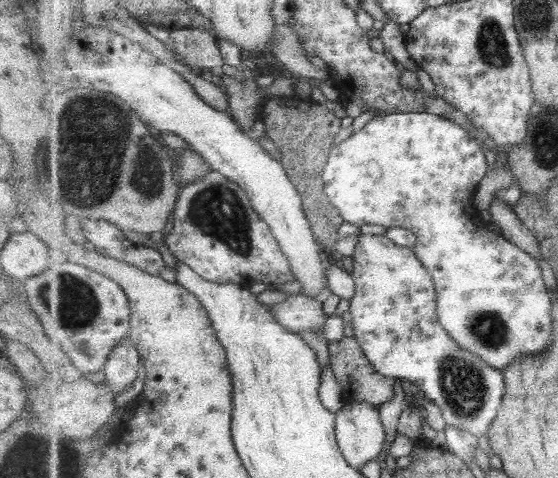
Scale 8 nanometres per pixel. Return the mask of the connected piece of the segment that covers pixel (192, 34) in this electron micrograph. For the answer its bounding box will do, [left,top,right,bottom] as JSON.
[171,28,223,69]

